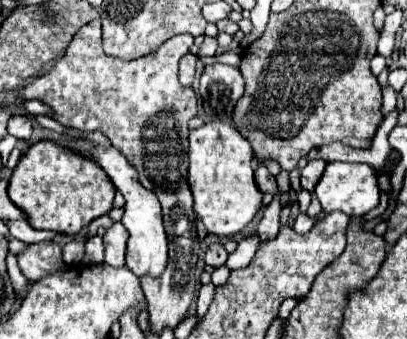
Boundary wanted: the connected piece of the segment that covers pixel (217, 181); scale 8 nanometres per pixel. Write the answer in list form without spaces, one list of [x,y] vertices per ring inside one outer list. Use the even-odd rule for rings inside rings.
[[[214,120],[190,130],[188,184],[194,196],[194,212],[208,232],[228,236],[240,232],[262,208],[262,192],[254,182],[254,152],[248,140],[228,122]]]

